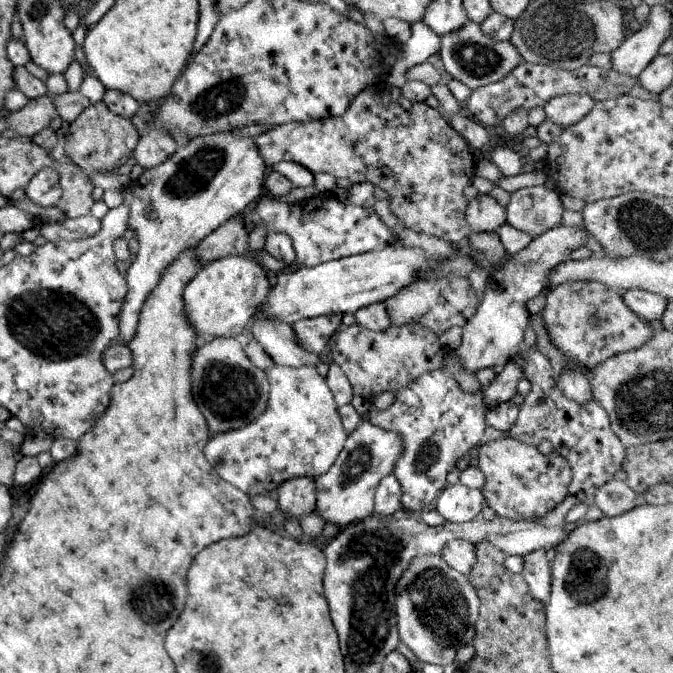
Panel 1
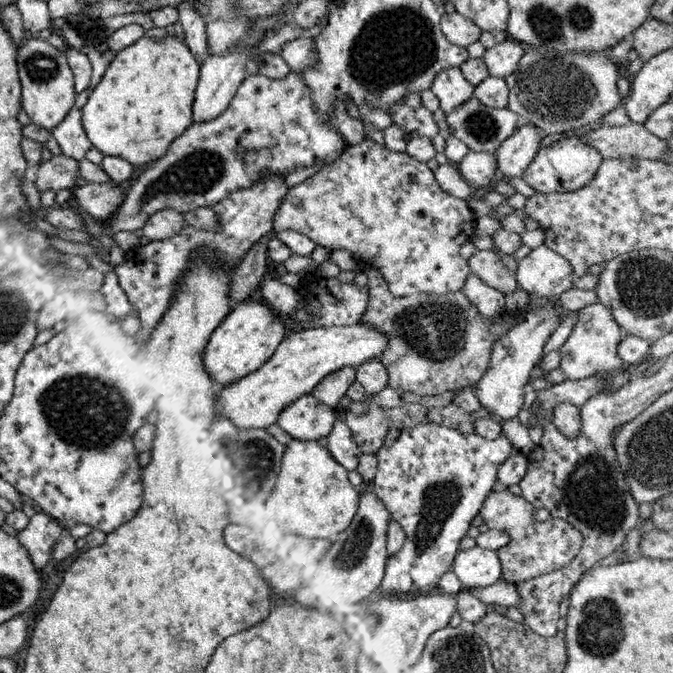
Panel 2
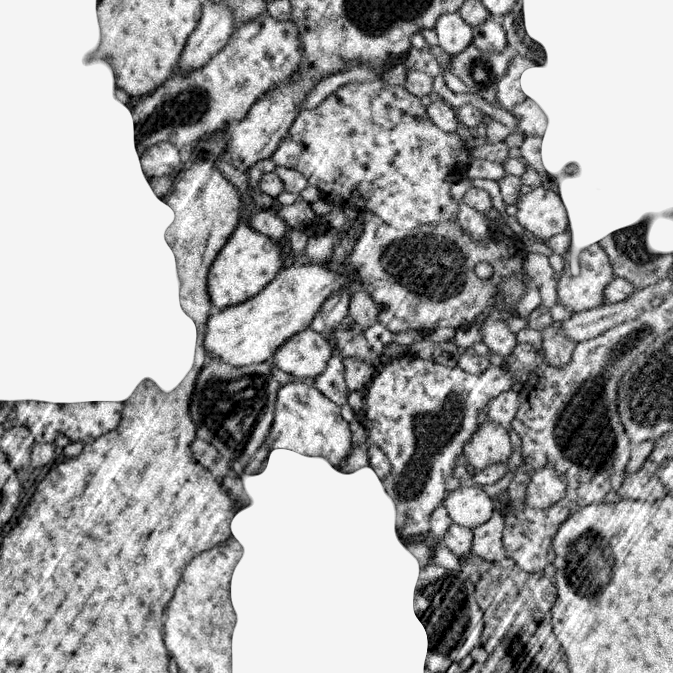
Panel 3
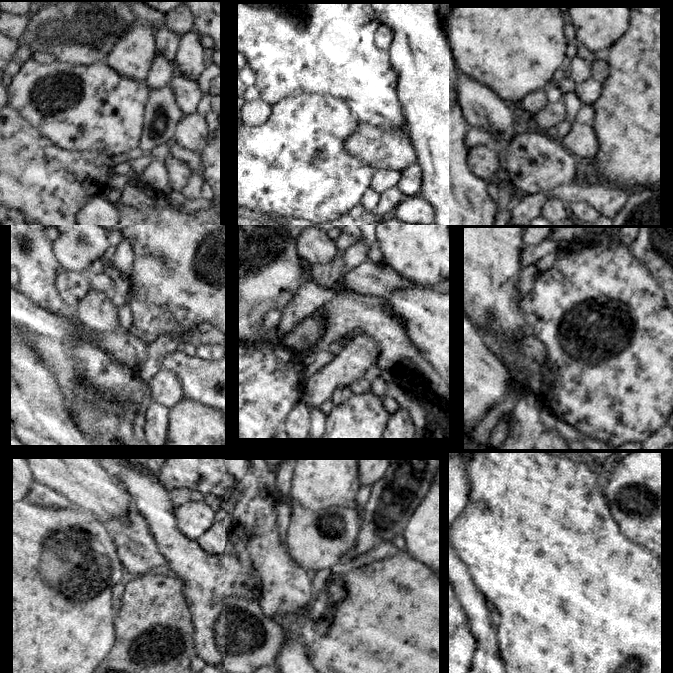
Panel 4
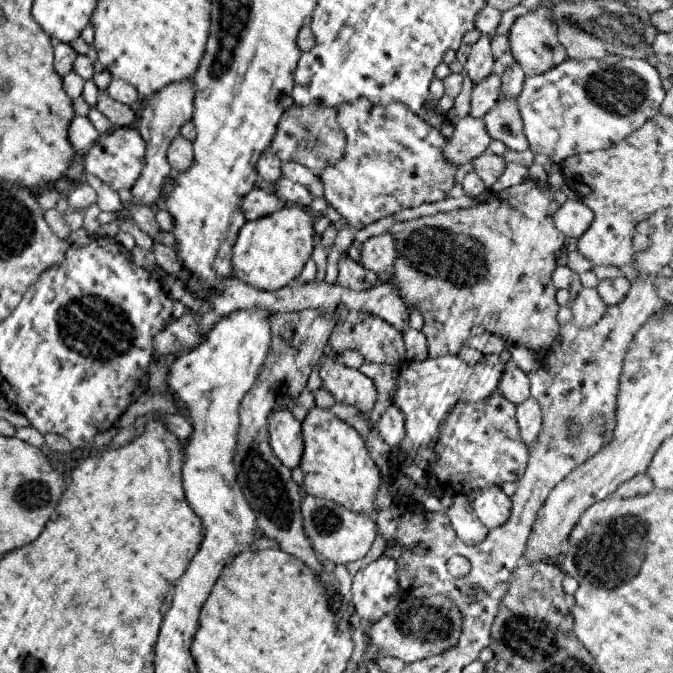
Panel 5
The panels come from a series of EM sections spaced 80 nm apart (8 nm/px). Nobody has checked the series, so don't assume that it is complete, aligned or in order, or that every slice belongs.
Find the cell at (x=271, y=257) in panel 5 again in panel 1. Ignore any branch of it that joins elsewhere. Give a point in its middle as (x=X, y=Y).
(x=222, y=300)

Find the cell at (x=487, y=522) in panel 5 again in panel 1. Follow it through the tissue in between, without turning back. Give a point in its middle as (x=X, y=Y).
(x=460, y=504)

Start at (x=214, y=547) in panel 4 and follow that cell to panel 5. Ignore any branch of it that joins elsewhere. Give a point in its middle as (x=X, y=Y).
(x=468, y=528)

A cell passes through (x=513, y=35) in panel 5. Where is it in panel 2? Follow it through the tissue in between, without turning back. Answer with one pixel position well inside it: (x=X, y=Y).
(x=512, y=159)

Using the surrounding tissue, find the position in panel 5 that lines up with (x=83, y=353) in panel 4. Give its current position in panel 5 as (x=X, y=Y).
(x=600, y=357)

